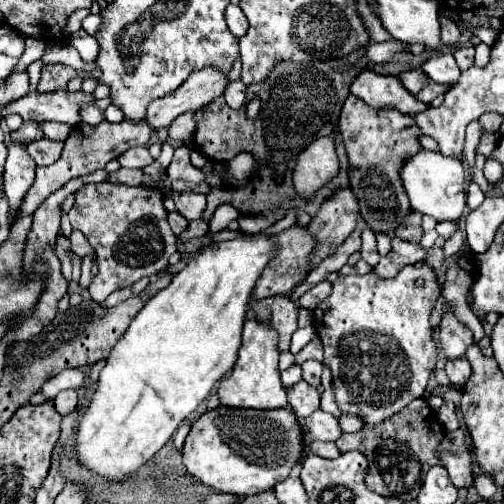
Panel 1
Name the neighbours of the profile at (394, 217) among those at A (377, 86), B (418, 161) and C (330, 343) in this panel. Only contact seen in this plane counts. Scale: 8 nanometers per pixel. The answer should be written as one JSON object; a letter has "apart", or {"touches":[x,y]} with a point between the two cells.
{"A":{"touches":[381,108]},"B":{"touches":[402,179]},"C":"apart"}

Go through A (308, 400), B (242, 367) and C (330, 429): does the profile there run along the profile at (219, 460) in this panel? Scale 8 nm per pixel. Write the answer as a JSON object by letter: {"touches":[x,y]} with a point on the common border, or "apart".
{"A":{"touches":[294,413]},"B":{"touches":[253,408]},"C":{"touches":[303,430]}}

